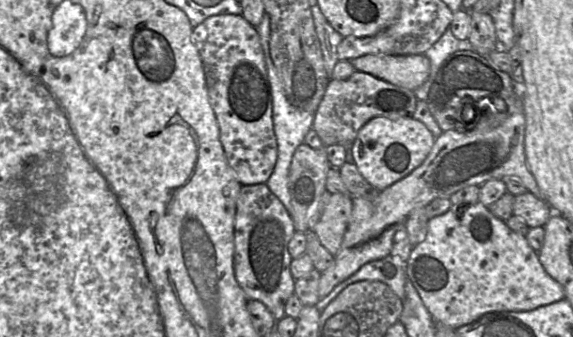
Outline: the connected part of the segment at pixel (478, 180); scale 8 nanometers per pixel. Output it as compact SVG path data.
M517 111L491 129L443 131L436 138L423 163L381 191L374 200L352 196L352 213L340 249L334 256L333 265L320 275L320 299L327 296L336 285L349 278L364 264L388 256L391 253L395 232L405 226L414 210L426 207L434 199L449 198L467 186L480 186L491 179L512 177L522 182L530 193L545 201L545 195L526 161L525 127L524 112Z

